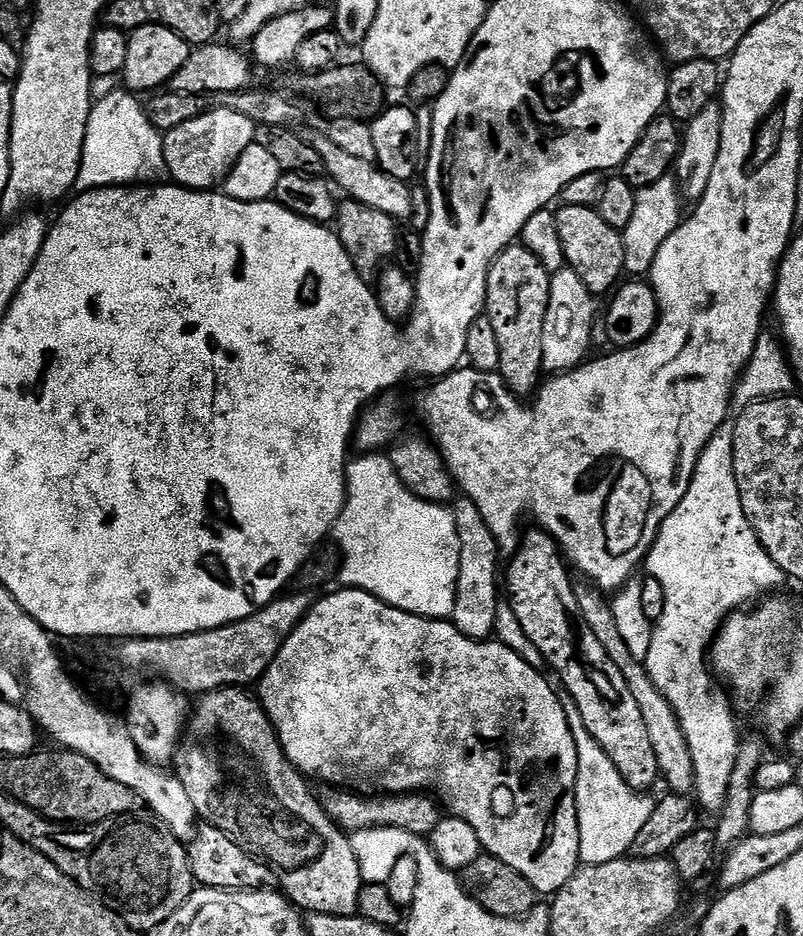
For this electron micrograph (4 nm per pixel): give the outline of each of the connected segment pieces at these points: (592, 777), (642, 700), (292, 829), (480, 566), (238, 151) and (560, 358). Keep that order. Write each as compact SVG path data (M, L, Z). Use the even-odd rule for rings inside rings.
M566 691L559 693L562 710L566 710L566 718L570 722L570 730L574 734L574 746L578 746L578 778L576 779L576 813L578 814L578 830L580 831L580 858L584 864L605 864L611 860L627 857L632 850L634 838L638 838L642 826L652 813L653 797L635 792L626 782L622 782L622 774L614 770L614 762L598 746L598 742L586 730L586 722L582 722L582 714L578 714L578 706L574 706L574 698Z
M583 587L576 588L578 610L582 610L582 614L586 618L586 626L590 626L590 630L594 630L598 642L602 642L602 646L606 646L606 654L610 654L614 666L618 666L618 670L622 670L622 678L626 678L626 682L630 686L630 694L634 694L634 702L638 702L638 710L642 710L642 719L646 722L646 730L650 733L650 742L654 745L654 754L658 757L663 783L668 783L672 787L669 789L673 793L691 793L696 787L694 762L690 758L690 746L686 746L686 738L682 734L682 726L678 722L675 710L670 706L670 702L666 702L666 698L662 698L658 686L654 686L654 682L648 677L643 663L634 658L634 654L630 654L630 648L626 646L620 633L620 621L612 610L609 597L601 594L595 587Z
M243 687L219 688L199 697L200 705L197 708L195 705L190 716L190 731L174 757L175 775L182 786L186 786L186 794L190 794L190 802L194 802L197 817L205 825L212 825L232 837L237 844L252 850L257 848L261 853L256 852L275 872L283 895L297 909L308 914L357 915L358 894L365 883L358 870L358 858L354 858L352 841L344 829L328 817L321 797L312 793L308 785L311 783L304 773L286 758L276 727L268 721L259 699L248 692L251 691Z
M463 494L457 495L453 499L452 509L455 514L459 568L450 622L464 637L487 640L494 634L492 632L498 620L498 560L502 556L497 540L472 499Z
M212 108L190 122L182 122L182 126L163 133L168 176L182 188L212 190L223 185L224 181L228 179L230 170L238 162L238 158L242 158L242 150L246 150L246 146L254 143L257 127L258 125L254 121L246 118L246 114L238 114L236 110L226 110L225 108Z
M573 268L551 273L550 302L546 306L546 326L542 326L542 362L544 372L559 374L579 368L589 359L588 347L592 344L592 323L597 323L596 304L593 294L586 290L582 278Z

